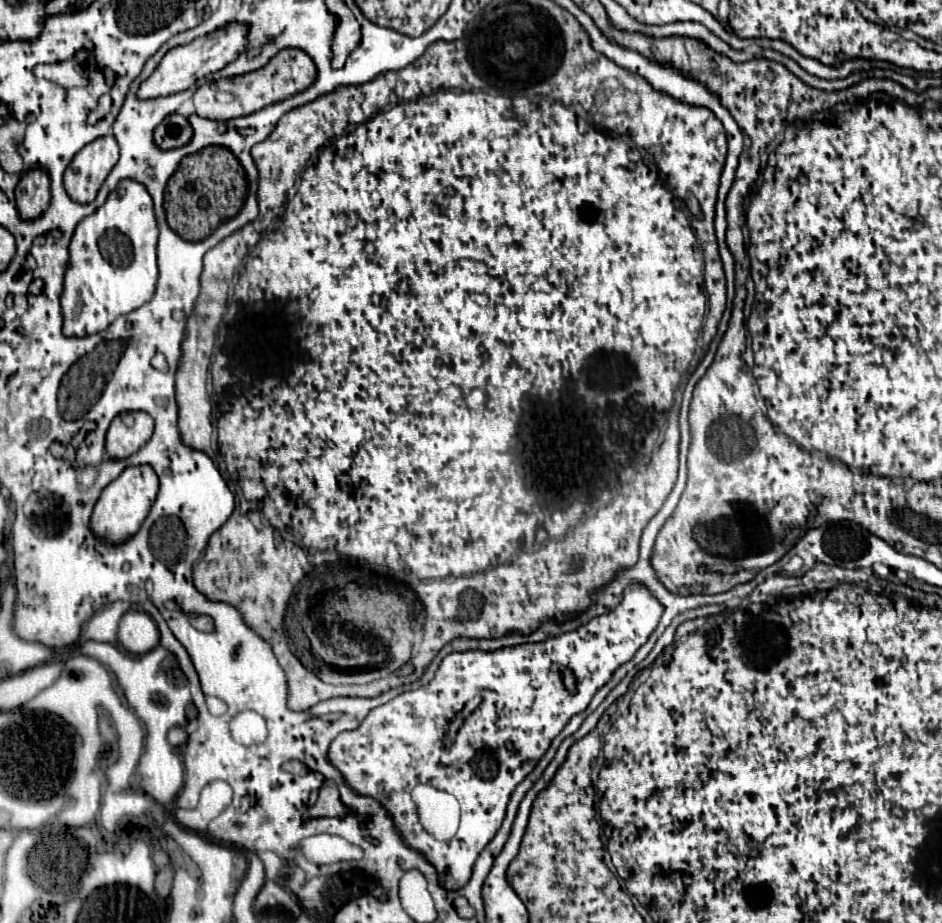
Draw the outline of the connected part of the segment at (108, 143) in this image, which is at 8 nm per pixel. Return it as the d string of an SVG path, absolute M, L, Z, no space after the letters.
M113 135L99 137L85 145L69 163L63 183L67 195L77 203L91 203L119 161L119 145Z

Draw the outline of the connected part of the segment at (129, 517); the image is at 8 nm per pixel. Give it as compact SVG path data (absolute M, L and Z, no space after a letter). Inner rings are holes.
M137 465L137 467L127 467L115 481L111 481L91 515L91 531L103 539L103 543L123 543L123 539L131 539L135 531L139 531L143 519L147 517L147 511L151 509L159 489L159 479L155 471L149 465Z

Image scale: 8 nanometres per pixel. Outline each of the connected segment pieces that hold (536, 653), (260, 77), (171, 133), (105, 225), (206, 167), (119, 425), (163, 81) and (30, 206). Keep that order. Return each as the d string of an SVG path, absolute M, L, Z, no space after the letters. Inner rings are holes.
M633 581L623 589L621 601L615 609L587 621L575 631L567 631L543 643L525 643L525 645L515 645L515 647L503 647L499 651L479 651L479 649L453 651L441 661L439 669L435 671L435 677L425 687L399 693L389 703L371 709L369 715L363 719L363 723L355 731L339 733L329 745L327 759L333 767L339 769L345 783L355 793L373 797L383 805L383 809L391 815L395 823L395 831L399 831L401 839L411 849L419 851L437 869L439 885L447 891L451 889L457 891L469 881L475 859L501 827L509 797L515 791L515 787L533 771L533 767L545 755L551 741L569 723L569 719L581 713L589 705L593 693L609 681L613 671L619 665L627 663L635 655L635 651L647 641L647 637L655 631L661 615L663 615L663 605L655 599L649 587ZM553 663L563 663L577 673L579 687L575 693L565 689L563 675L551 669ZM475 693L483 695L481 705L469 717L465 717L465 723L461 725L451 749L443 751L443 737L445 737L447 725L463 709L465 701L469 701ZM417 783L439 787L443 791L453 793L459 799L461 825L459 825L457 835L451 837L449 841L433 839L429 833L423 831L423 827L415 819L415 807L411 803L411 789Z
M281 49L275 57L271 57L271 61L251 73L245 75L237 75L237 77L227 77L227 79L219 79L219 81L211 81L211 83L203 83L195 95L193 95L193 103L197 109L199 117L207 117L207 119L217 119L217 121L225 121L225 119L235 119L235 117L243 117L243 115L251 115L271 103L279 103L291 95L297 95L301 91L305 91L313 81L315 81L315 63L313 59L301 51L301 49Z
M173 113L169 117L163 119L163 123L155 129L155 143L161 149L175 149L175 147L183 147L191 141L191 125L185 117Z
M123 179L107 201L89 217L85 217L71 239L71 263L65 273L65 289L61 295L61 313L63 313L63 335L67 337L85 337L107 329L119 315L131 313L143 303L151 301L155 295L157 283L157 237L159 227L153 211L153 199L143 183L133 179Z
M205 147L187 155L165 189L167 223L187 241L199 241L219 225L221 217L235 217L243 207L247 195L247 181L241 163L225 147Z
M143 411L121 413L113 419L113 423L107 431L105 451L115 461L127 459L143 443L147 443L147 439L151 439L151 435L153 435L151 415L147 415Z
M229 23L209 35L203 35L203 37L187 43L187 45L167 51L167 55L163 57L163 61L159 63L155 73L145 83L141 83L137 95L141 99L155 99L155 97L165 97L165 95L173 95L173 93L189 89L199 79L203 79L203 77L223 69L227 63L235 61L249 43L247 35L249 35L249 27L245 23Z
M41 169L27 171L17 189L15 189L15 201L17 201L17 211L19 217L25 221L37 219L43 215L49 207L49 177Z

